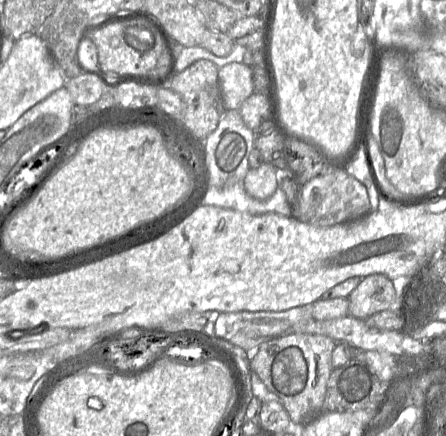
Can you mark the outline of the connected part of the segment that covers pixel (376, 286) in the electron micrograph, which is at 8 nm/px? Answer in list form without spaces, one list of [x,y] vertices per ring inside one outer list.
[[[383,274],[368,275],[362,278],[347,299],[349,301],[348,316],[365,320],[392,307],[395,299],[393,280]]]

